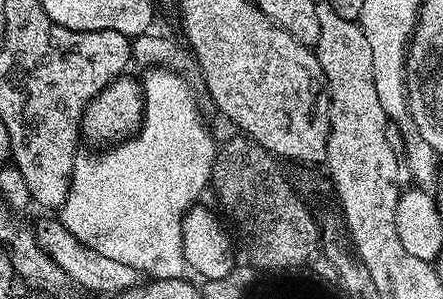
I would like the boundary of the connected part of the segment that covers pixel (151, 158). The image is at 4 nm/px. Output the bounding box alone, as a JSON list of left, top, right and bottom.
[58,66,217,279]

